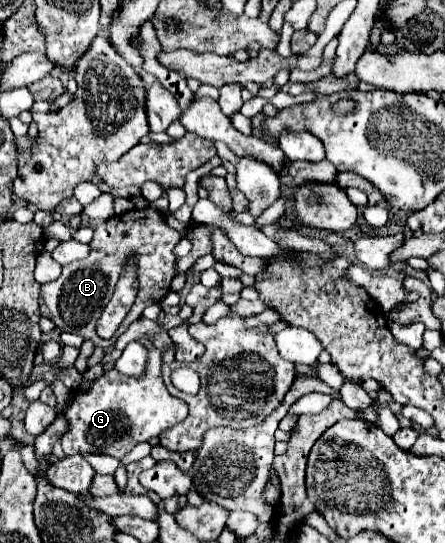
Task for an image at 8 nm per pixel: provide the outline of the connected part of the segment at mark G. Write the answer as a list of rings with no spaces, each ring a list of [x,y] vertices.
[[[148,349],[145,373],[141,377],[127,377],[119,371],[103,373],[87,393],[75,393],[65,411],[69,431],[61,437],[65,455],[101,453],[123,459],[137,443],[157,437],[161,431],[177,425],[187,417],[185,401],[169,395],[161,379],[162,352]]]

